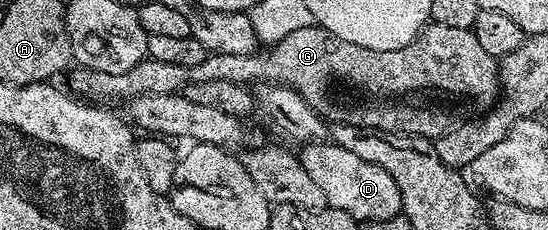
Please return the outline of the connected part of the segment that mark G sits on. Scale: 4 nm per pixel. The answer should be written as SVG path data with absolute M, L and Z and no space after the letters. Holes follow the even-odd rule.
M312 23L308 27L300 27L300 31L292 31L292 35L284 35L284 39L280 39L265 51L267 53L255 51L248 55L212 53L207 55L204 63L192 67L189 71L184 67L172 67L172 63L160 63L149 59L141 61L132 71L120 75L108 75L95 69L78 67L69 74L69 77L71 76L71 86L69 85L69 88L75 94L88 99L102 99L98 97L126 97L125 99L130 99L140 93L179 92L182 86L187 84L188 77L190 81L228 79L229 81L235 81L237 85L247 87L253 86L255 83L266 82L275 85L287 85L290 89L295 89L324 119L329 118L334 123L344 119L344 125L357 125L375 131L381 131L386 125L396 125L398 123L398 111L392 113L394 117L390 117L390 107L394 107L394 101L390 101L388 97L392 97L392 95L398 95L398 93L404 93L404 91L410 91L410 89L440 87L440 85L444 89L464 91L464 93L480 93L480 91L488 91L488 87L490 87L490 91L500 89L498 79L499 62L480 47L473 29L444 27L437 23L427 24L414 41L400 50L369 50L368 47L356 46L354 43L336 38L328 30ZM378 101L382 101L384 105L376 107Z

